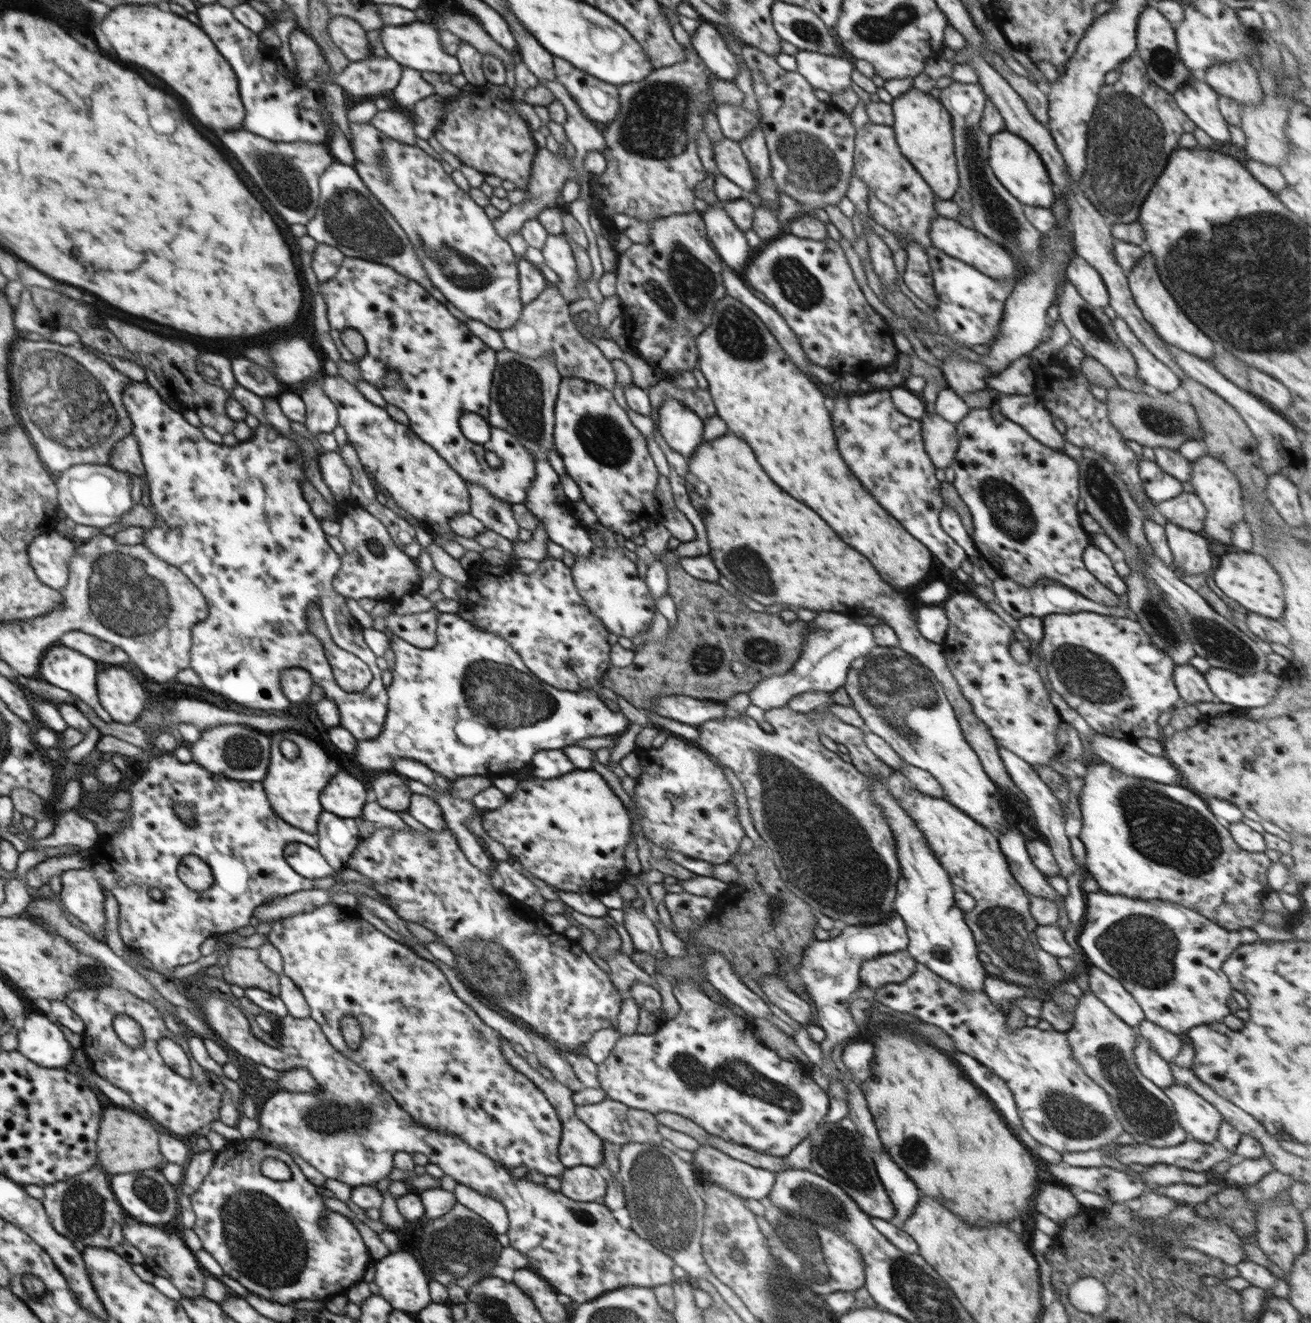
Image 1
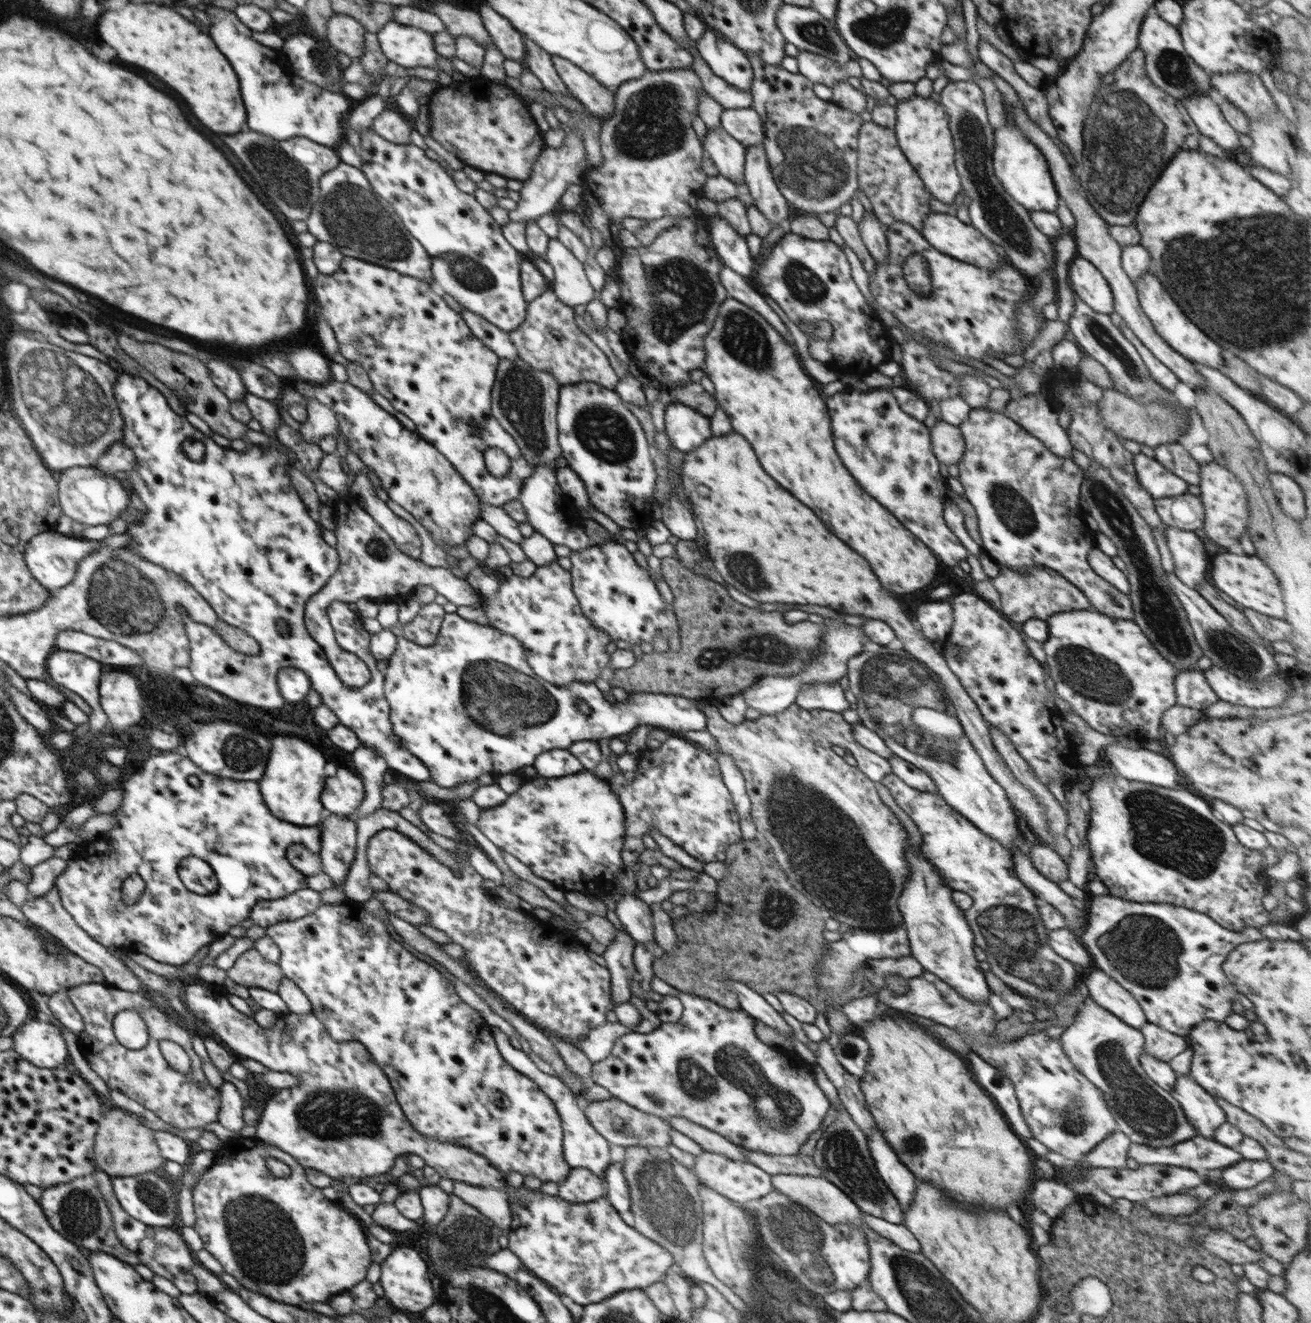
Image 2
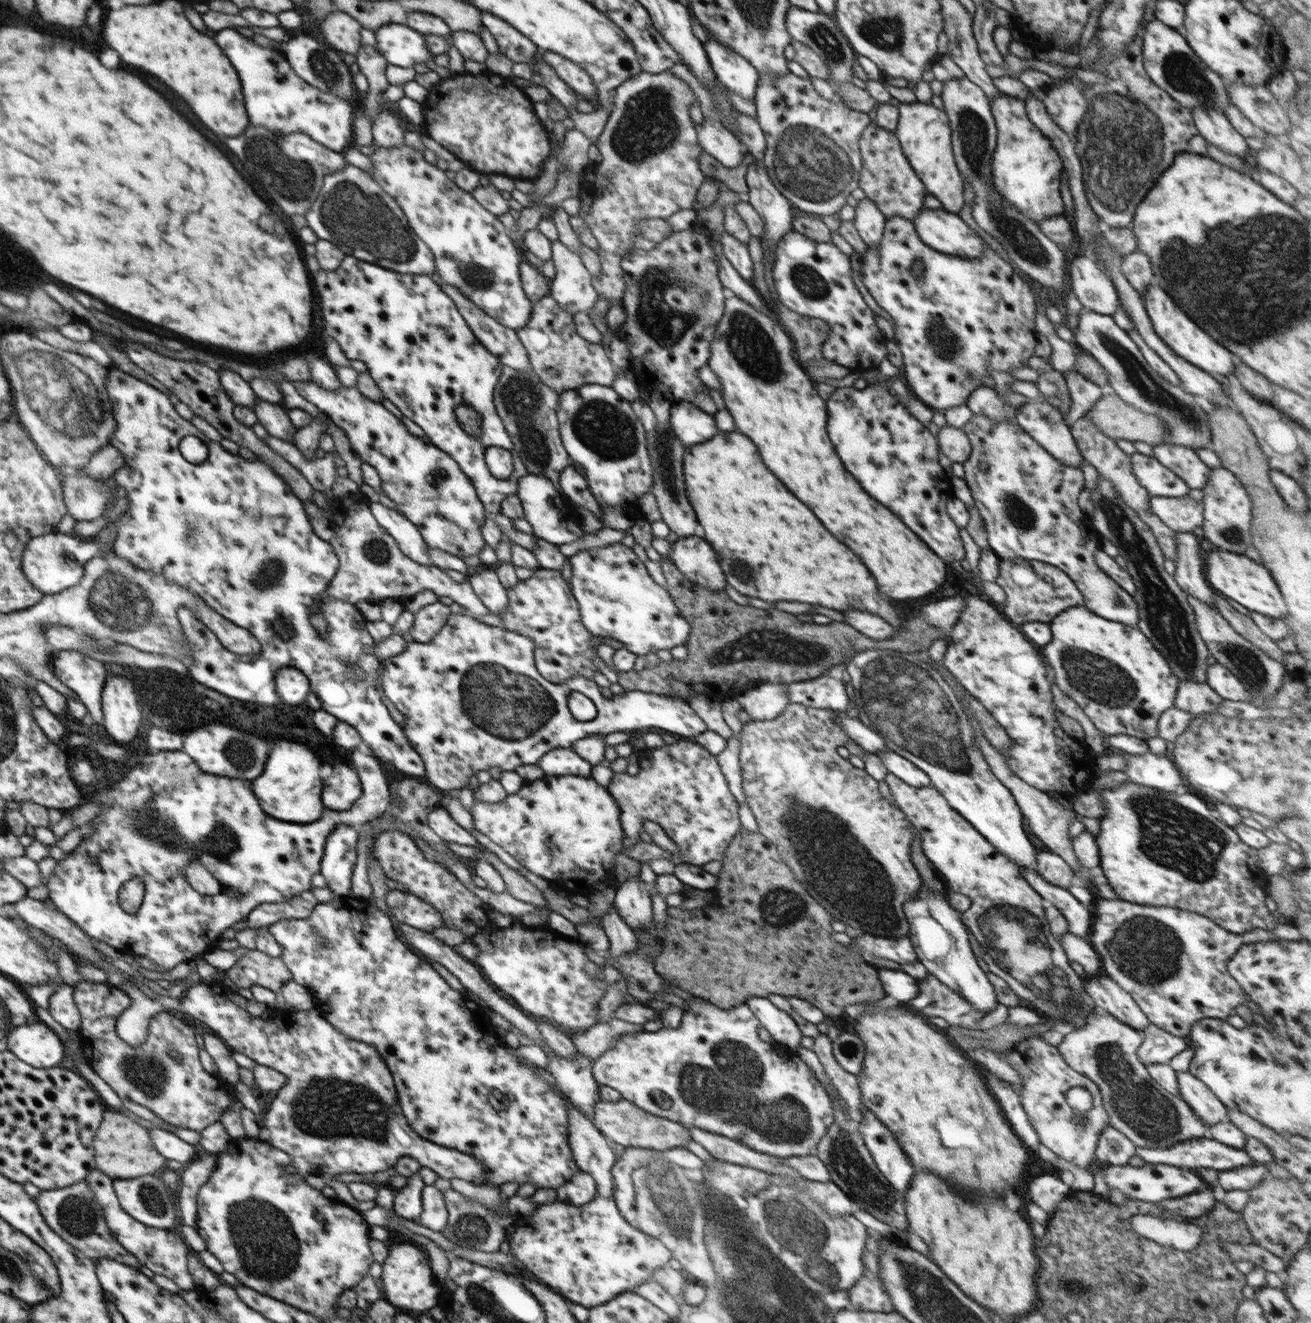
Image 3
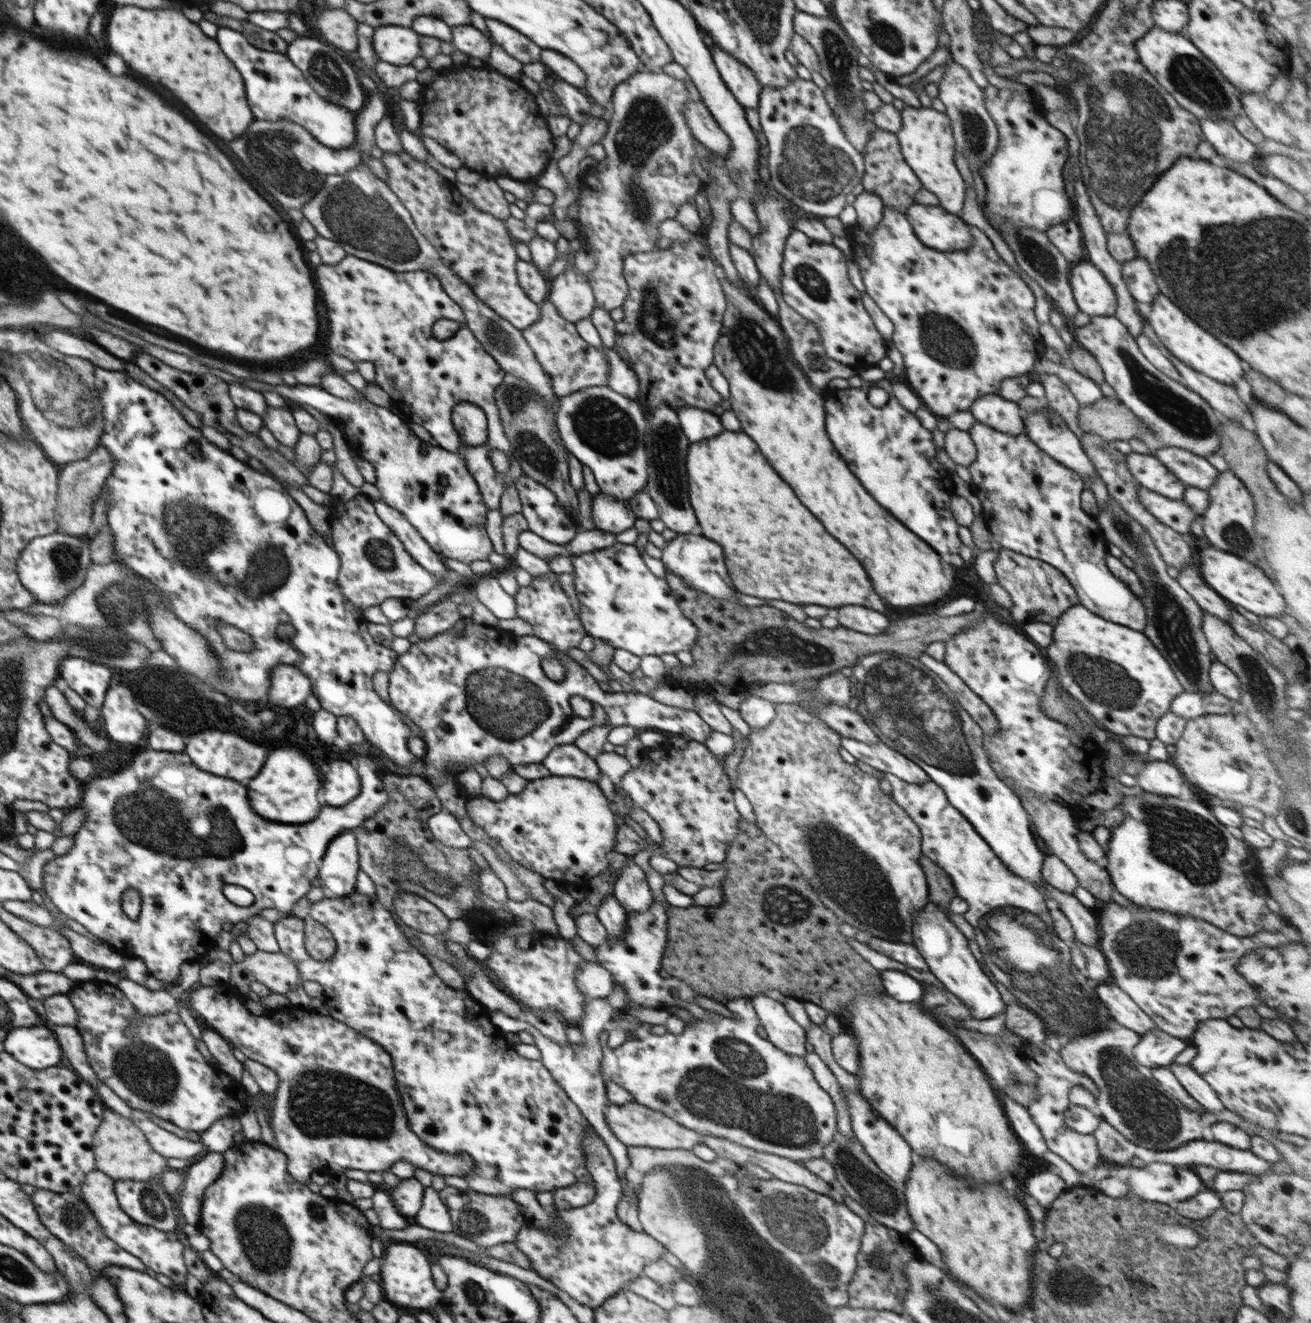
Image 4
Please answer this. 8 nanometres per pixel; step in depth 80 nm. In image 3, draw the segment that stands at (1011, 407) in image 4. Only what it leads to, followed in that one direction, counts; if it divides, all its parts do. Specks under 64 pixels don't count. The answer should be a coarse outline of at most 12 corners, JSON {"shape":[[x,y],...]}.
{"shape":[[976,386],[965,405],[973,414],[1016,423],[992,387]]}

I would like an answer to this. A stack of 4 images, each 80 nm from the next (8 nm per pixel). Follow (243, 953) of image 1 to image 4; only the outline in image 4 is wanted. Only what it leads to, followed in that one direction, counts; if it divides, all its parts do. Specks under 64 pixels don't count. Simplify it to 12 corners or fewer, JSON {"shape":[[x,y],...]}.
{"shape":[[259,949],[231,964],[231,986],[244,998],[258,981],[286,995],[301,986],[282,951]]}

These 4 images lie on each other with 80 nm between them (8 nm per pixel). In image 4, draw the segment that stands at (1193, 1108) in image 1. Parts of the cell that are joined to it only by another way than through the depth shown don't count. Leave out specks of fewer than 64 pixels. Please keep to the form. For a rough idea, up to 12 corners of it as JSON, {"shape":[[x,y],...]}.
{"shape":[[1191,1066],[1168,1068],[1203,1112],[1221,1112],[1217,1092]]}

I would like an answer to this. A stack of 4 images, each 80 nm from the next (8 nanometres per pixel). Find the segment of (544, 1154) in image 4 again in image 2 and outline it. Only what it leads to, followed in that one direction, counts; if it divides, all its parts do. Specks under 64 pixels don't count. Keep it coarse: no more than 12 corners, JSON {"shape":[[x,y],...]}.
{"shape":[[360,905],[270,925],[418,1133],[561,1183],[555,1102]]}

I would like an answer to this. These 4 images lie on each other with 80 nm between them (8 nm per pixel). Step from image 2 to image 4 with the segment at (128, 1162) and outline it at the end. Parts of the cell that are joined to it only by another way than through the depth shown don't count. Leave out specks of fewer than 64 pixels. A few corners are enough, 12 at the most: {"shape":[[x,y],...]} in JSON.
{"shape":[[109,1108],[93,1137],[96,1168],[115,1181],[150,1180],[166,1158]]}

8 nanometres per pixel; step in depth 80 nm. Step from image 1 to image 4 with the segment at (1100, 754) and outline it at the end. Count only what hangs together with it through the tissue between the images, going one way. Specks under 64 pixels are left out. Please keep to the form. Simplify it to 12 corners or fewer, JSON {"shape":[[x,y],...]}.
{"shape":[[1145,762],[1134,777],[1144,792],[1180,797],[1180,769]]}

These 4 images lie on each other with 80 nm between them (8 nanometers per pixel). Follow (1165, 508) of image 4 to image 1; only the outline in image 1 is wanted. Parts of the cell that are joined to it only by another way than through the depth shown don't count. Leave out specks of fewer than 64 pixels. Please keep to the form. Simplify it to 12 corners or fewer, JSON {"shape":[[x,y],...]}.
{"shape":[[1183,492],[1156,504],[1167,523],[1203,531],[1206,507]]}

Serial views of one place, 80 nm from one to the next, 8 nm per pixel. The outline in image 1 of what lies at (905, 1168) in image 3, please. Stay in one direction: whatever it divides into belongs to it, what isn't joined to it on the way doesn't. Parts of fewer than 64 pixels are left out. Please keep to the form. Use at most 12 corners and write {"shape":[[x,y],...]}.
{"shape":[[886,1149],[872,1154],[880,1180],[896,1209],[888,1221],[902,1228],[920,1190]]}

